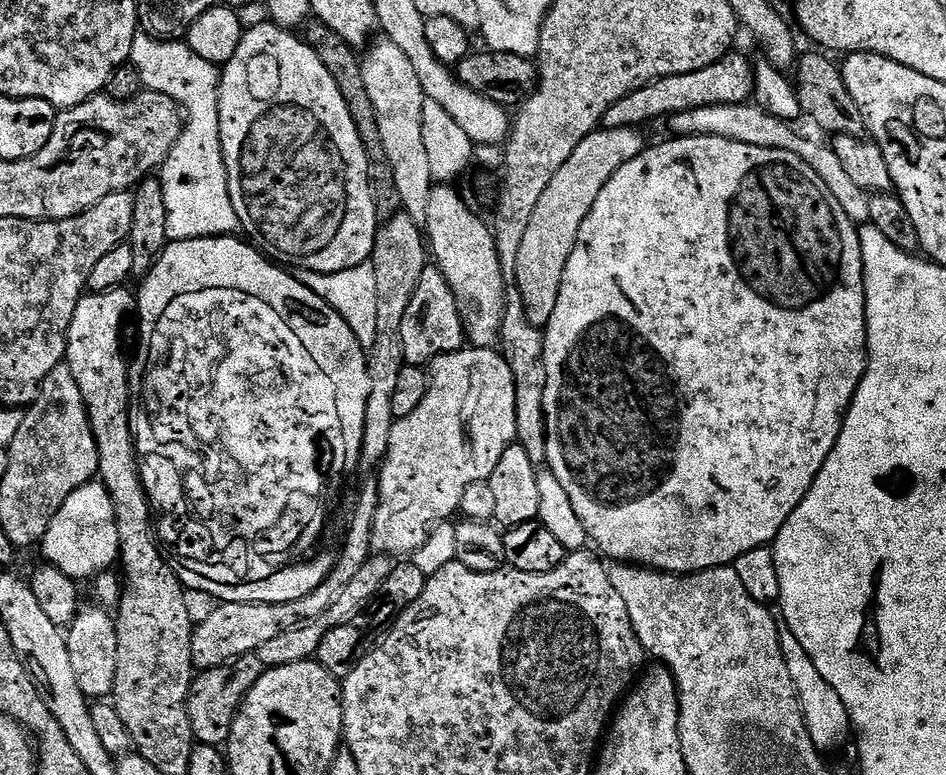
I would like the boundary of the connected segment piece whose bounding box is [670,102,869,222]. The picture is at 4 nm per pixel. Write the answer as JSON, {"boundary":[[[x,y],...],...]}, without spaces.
{"boundary":[[[755,103],[702,106],[694,110],[679,112],[676,116],[671,117],[670,124],[674,130],[673,133],[681,136],[717,136],[734,142],[742,142],[746,146],[762,146],[764,149],[780,149],[798,154],[826,182],[826,186],[829,186],[834,198],[838,199],[838,206],[842,206],[842,210],[846,210],[846,214],[853,222],[868,220],[869,195],[856,182],[851,181],[850,174],[843,169],[842,162],[834,154],[831,145],[827,143],[814,145],[805,141],[798,136],[789,121],[770,115],[764,109],[757,107]]]}

